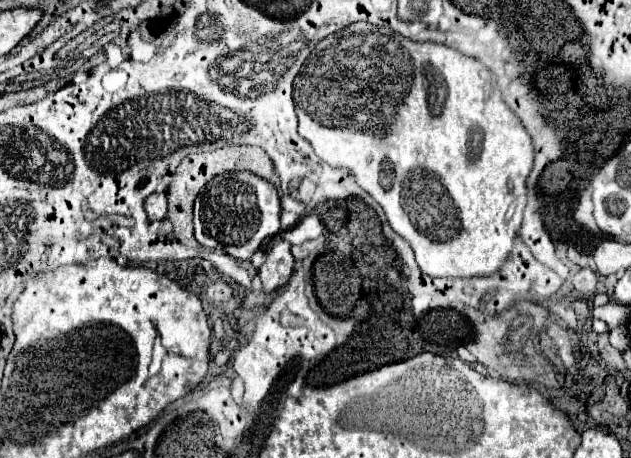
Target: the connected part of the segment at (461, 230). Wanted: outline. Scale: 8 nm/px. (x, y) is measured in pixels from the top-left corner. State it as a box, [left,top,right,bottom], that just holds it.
[294,22,534,278]

